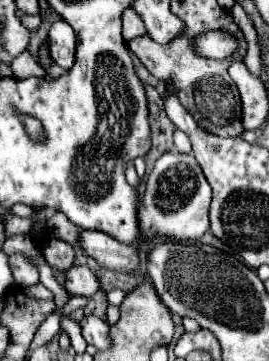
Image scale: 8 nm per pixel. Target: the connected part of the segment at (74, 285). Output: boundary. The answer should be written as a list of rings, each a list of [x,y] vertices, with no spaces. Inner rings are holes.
[[[72,266],[66,272],[66,282],[64,288],[70,296],[94,296],[98,292],[98,278],[96,272],[90,270],[88,266]]]

